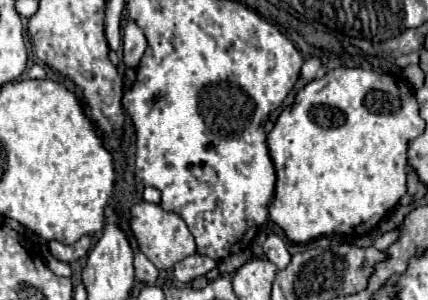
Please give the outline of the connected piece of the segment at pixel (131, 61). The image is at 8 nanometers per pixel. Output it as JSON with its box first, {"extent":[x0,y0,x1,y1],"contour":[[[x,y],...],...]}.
{"extent":[122,21,148,69],"contour":[[[128,21],[126,29],[124,29],[124,39],[122,39],[122,49],[124,49],[122,61],[128,69],[138,67],[138,63],[140,63],[144,51],[146,51],[146,45],[148,43],[146,43],[146,37],[144,37],[142,29],[136,23]]]}

